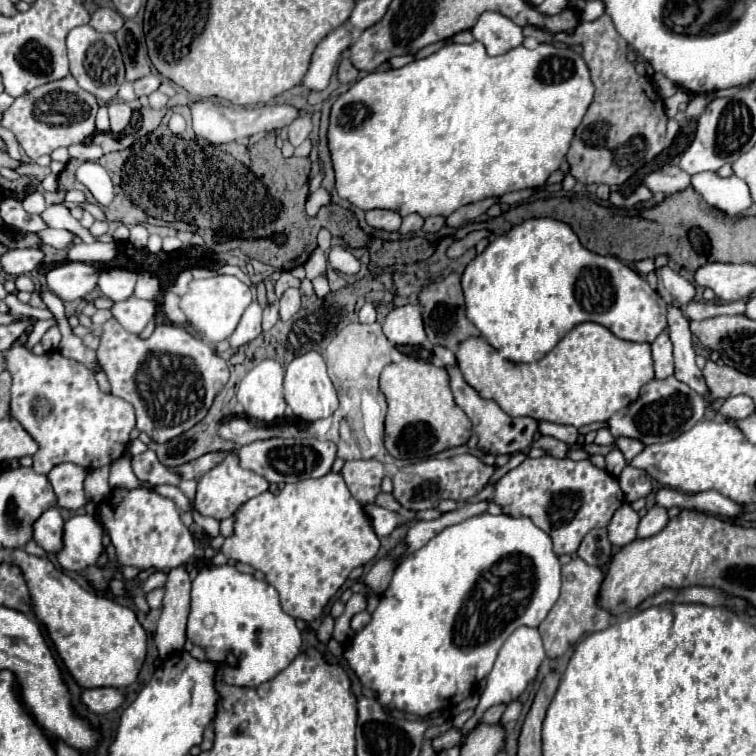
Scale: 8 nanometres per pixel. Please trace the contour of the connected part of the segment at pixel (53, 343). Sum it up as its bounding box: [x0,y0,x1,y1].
[41,326,59,352]

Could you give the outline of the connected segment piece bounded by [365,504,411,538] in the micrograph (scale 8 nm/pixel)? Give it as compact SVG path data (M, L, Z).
M367 504L365 506L365 514L371 520L371 526L373 526L373 530L375 530L375 534L379 538L391 534L395 526L405 524L405 522L411 520L411 514L407 514L407 516L405 514L395 514L395 512L385 510L385 508L377 506L377 504Z

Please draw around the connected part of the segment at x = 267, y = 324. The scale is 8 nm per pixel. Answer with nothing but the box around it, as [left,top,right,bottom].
[263,306,279,330]

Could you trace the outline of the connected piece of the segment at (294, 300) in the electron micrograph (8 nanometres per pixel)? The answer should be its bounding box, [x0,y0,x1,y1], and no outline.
[279,288,301,320]

